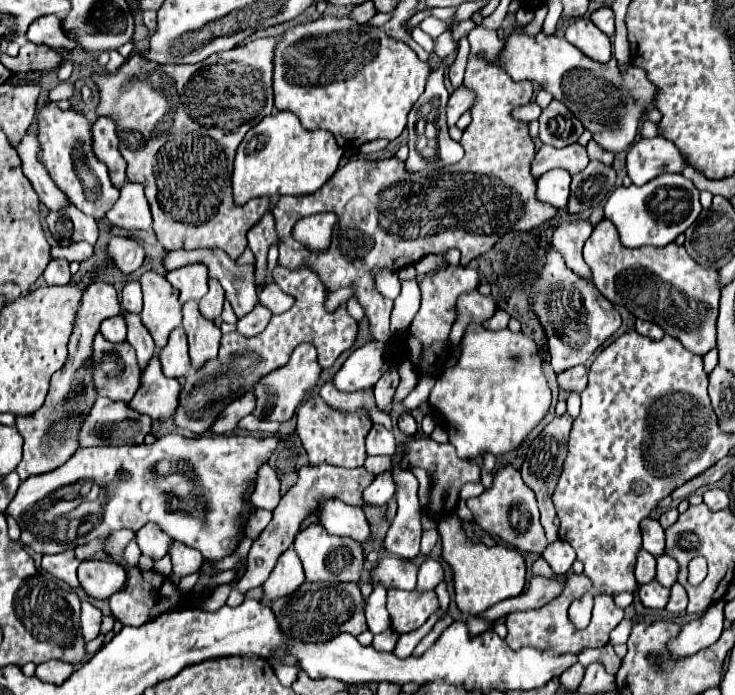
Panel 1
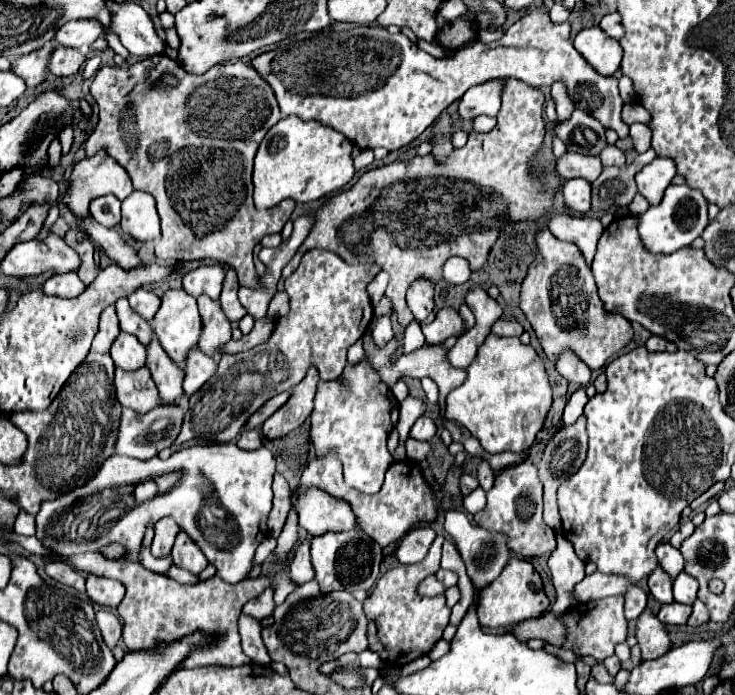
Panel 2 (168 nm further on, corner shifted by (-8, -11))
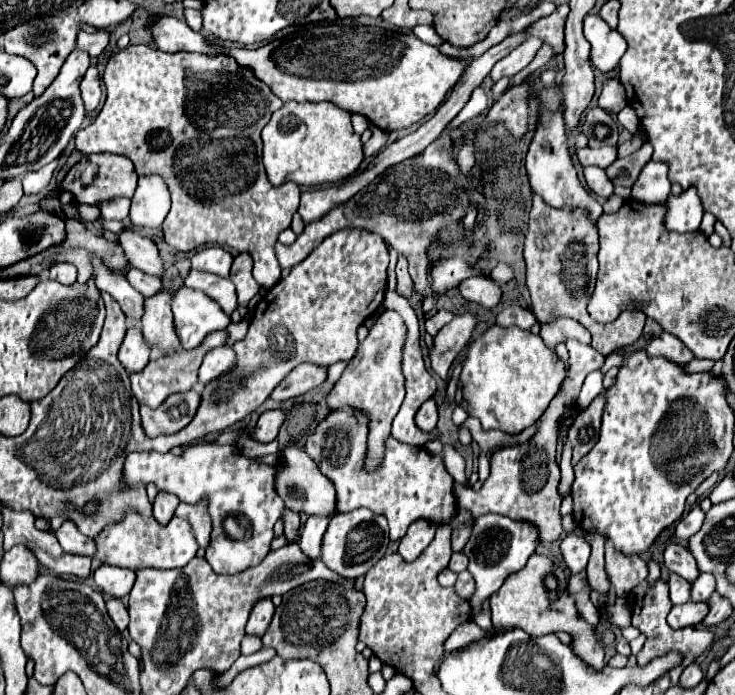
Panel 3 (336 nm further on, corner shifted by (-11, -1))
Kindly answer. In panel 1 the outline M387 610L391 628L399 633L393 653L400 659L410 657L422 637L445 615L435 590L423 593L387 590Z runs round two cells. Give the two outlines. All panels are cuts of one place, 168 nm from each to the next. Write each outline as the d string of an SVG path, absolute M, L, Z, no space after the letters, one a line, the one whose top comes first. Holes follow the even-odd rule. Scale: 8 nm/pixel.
M398 589L387 590L387 610L391 628L399 635L423 627L439 609L435 590L423 593Z
M439 609L435 612L435 615L431 617L421 628L417 628L416 631L404 633L399 635L398 643L394 648L393 653L397 658L406 659L412 655L414 648L419 644L425 634L428 634L428 631L433 628L436 621L445 615L445 612Z

